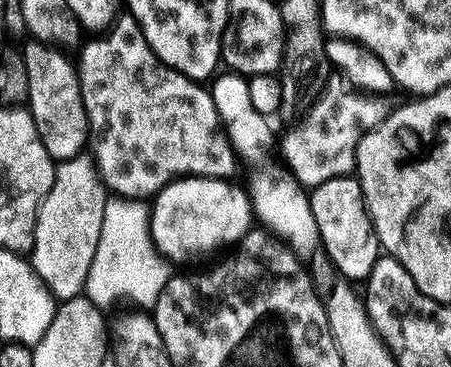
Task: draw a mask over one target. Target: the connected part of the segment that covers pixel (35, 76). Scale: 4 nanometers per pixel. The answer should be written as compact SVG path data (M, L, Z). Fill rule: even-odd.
M31 39L30 45L22 48L24 66L28 66L28 94L26 100L32 118L36 122L36 130L40 134L40 142L44 142L44 150L55 162L71 160L79 155L87 147L90 139L90 123L84 110L84 102L80 94L80 82L78 81L78 70L73 59L65 56L61 47L43 43L40 40Z

